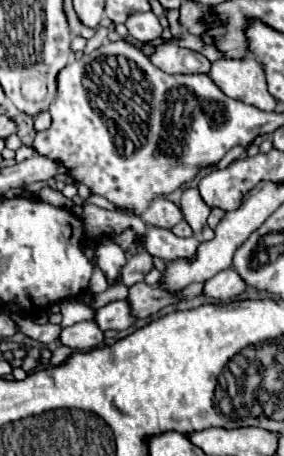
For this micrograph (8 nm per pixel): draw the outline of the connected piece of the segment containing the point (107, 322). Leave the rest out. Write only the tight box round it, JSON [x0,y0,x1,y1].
[95,301,137,331]

